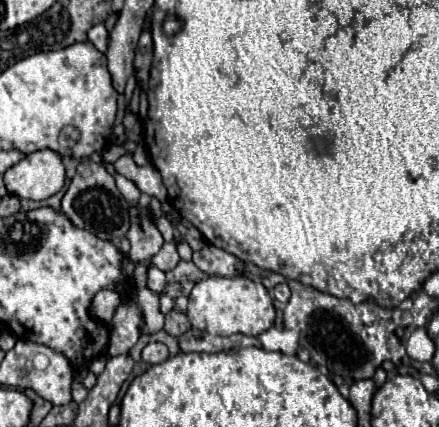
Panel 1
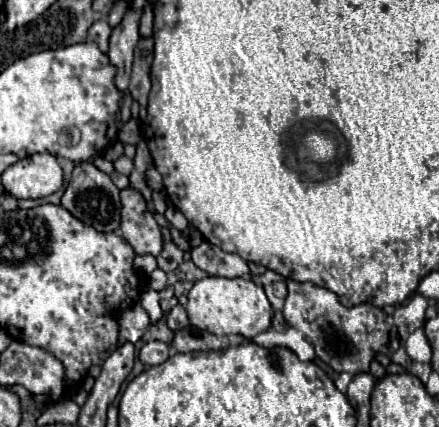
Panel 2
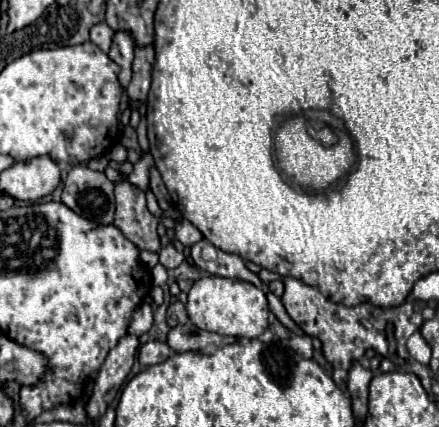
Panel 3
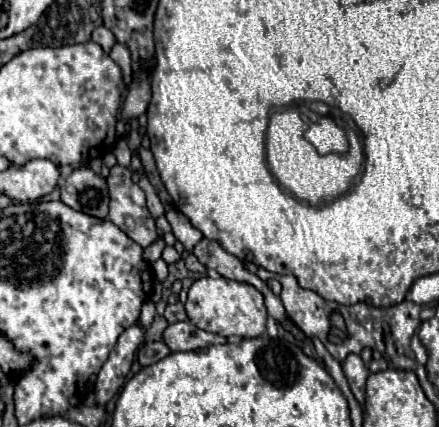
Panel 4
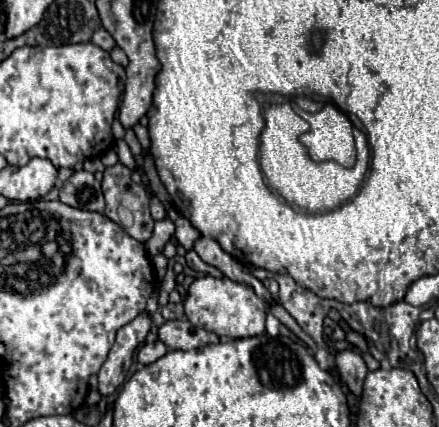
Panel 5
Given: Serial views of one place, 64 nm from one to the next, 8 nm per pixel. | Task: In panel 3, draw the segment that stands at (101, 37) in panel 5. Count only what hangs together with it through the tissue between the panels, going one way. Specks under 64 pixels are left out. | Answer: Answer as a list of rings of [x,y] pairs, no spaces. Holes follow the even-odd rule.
[[[100,22],[100,24],[96,24],[96,26],[90,30],[90,40],[92,40],[102,52],[108,52],[108,50],[110,50],[110,44],[112,44],[112,34],[114,34],[114,30],[112,30],[106,22]]]

